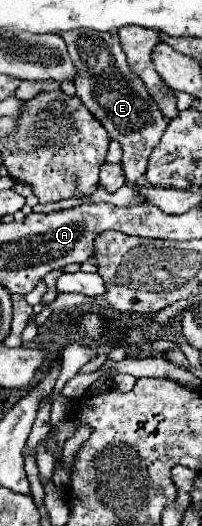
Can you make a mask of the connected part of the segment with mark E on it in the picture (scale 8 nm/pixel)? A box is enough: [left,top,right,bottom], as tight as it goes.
[60,28,168,184]

